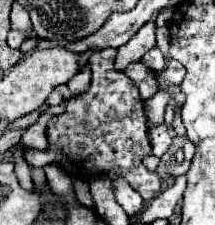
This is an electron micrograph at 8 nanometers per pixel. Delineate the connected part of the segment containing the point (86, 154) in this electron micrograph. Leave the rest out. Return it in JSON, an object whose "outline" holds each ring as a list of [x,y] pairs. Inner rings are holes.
{"outline":[[[101,49],[89,57],[93,71],[91,87],[77,97],[65,101],[65,111],[57,117],[51,117],[47,123],[47,151],[27,151],[25,161],[31,167],[45,167],[57,163],[71,177],[77,179],[95,179],[109,171],[119,171],[123,177],[145,201],[151,201],[159,193],[159,175],[145,169],[141,163],[143,157],[151,155],[151,143],[147,137],[147,119],[143,113],[143,101],[139,97],[137,85],[117,71],[109,69],[115,63],[115,49]]]}

